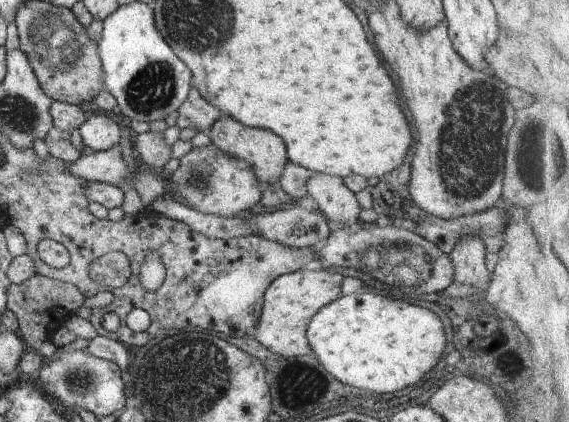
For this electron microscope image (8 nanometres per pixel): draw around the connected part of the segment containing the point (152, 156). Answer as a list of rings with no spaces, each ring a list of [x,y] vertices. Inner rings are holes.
[[[146,132],[134,135],[133,147],[141,167],[162,171],[171,159],[171,146],[163,141],[163,133]]]

